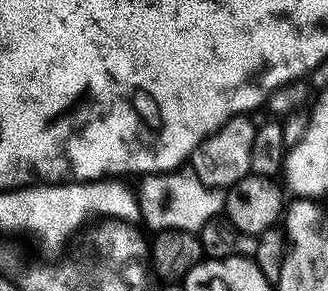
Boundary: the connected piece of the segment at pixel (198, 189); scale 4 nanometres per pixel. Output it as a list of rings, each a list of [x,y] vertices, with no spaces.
[[[190,169],[163,171],[157,175],[146,175],[135,188],[136,200],[140,206],[140,219],[149,227],[149,232],[194,231],[199,233],[224,210],[225,192],[219,187],[208,187],[198,181]]]

